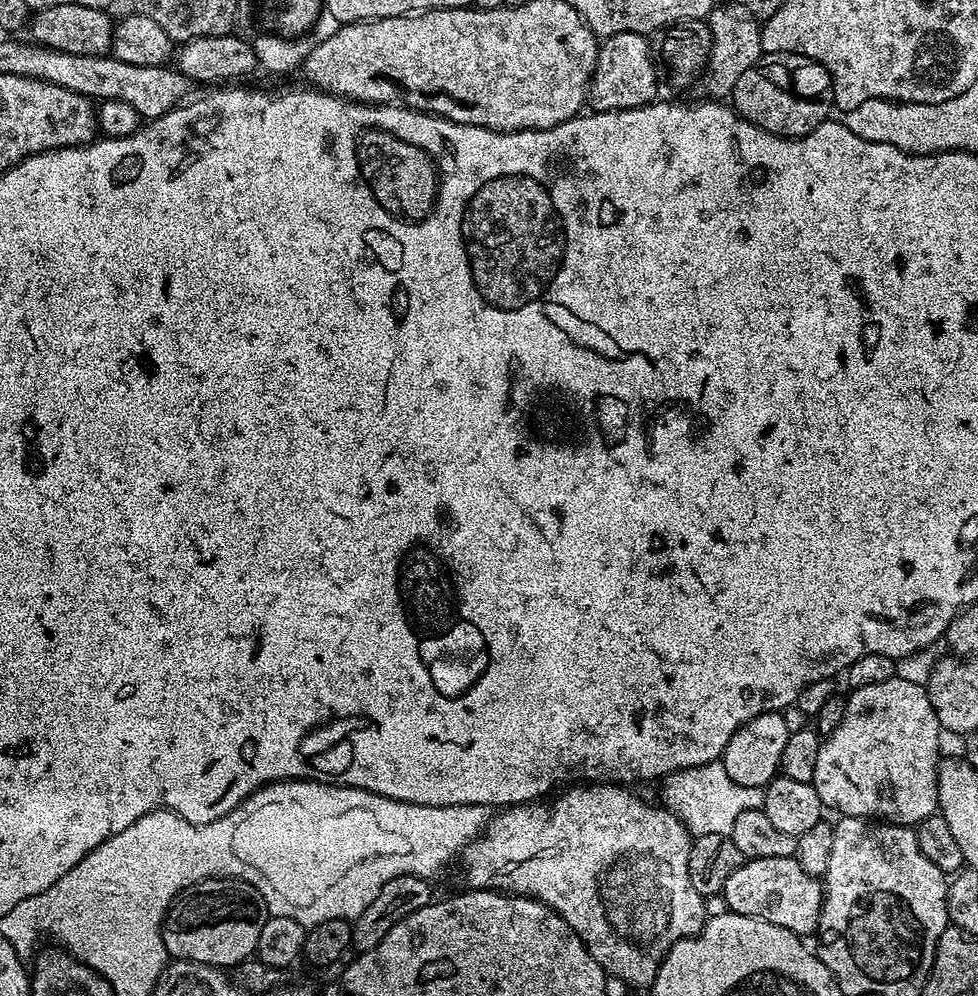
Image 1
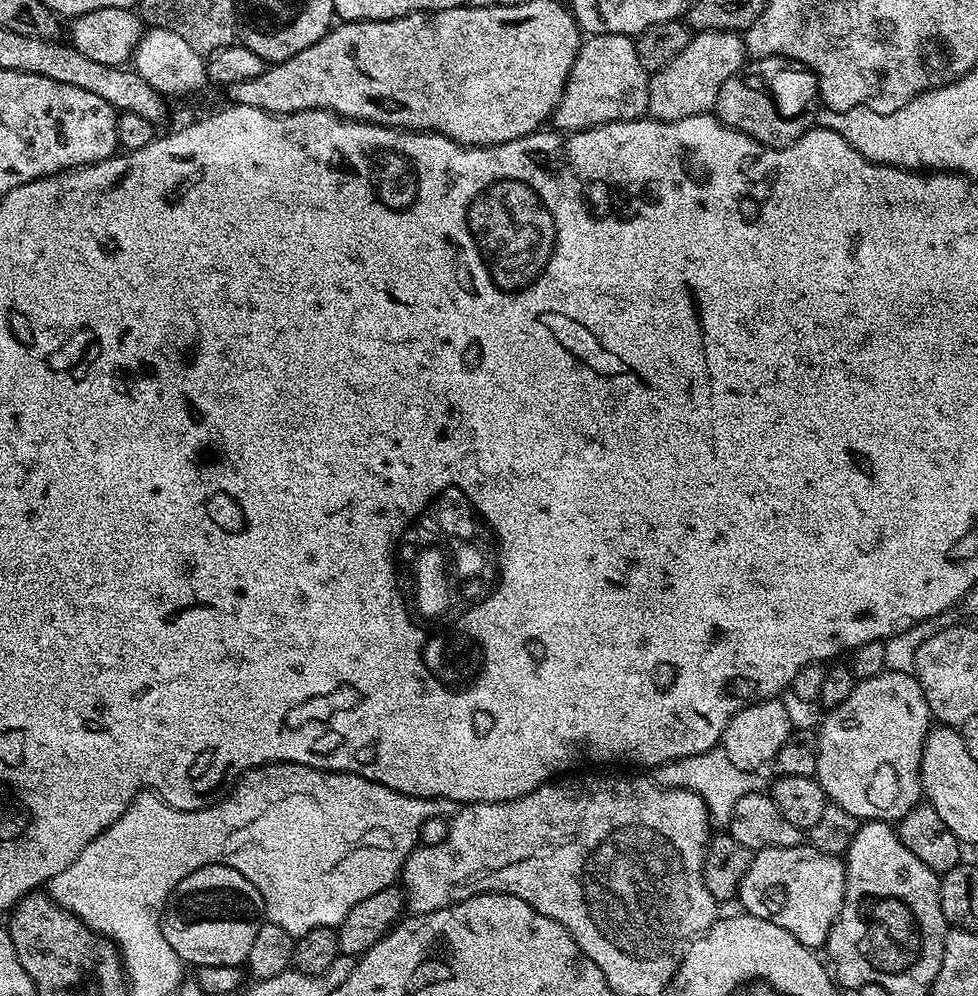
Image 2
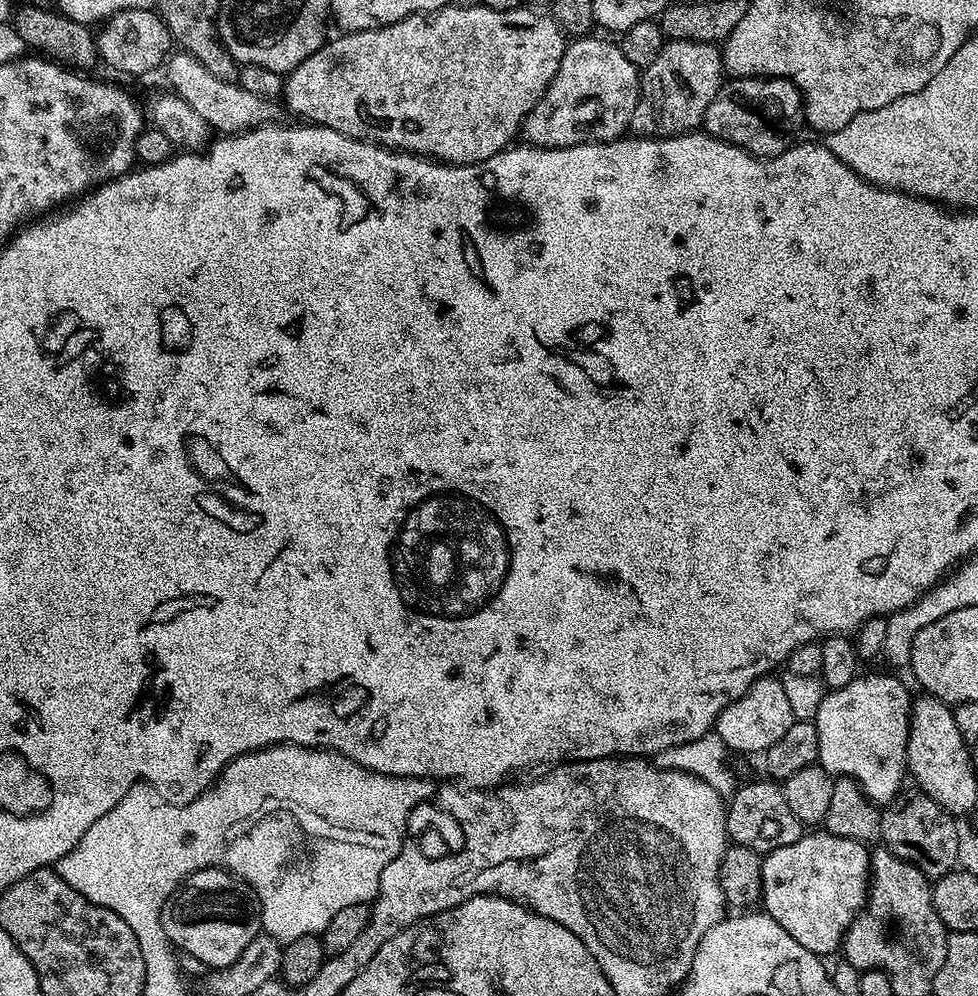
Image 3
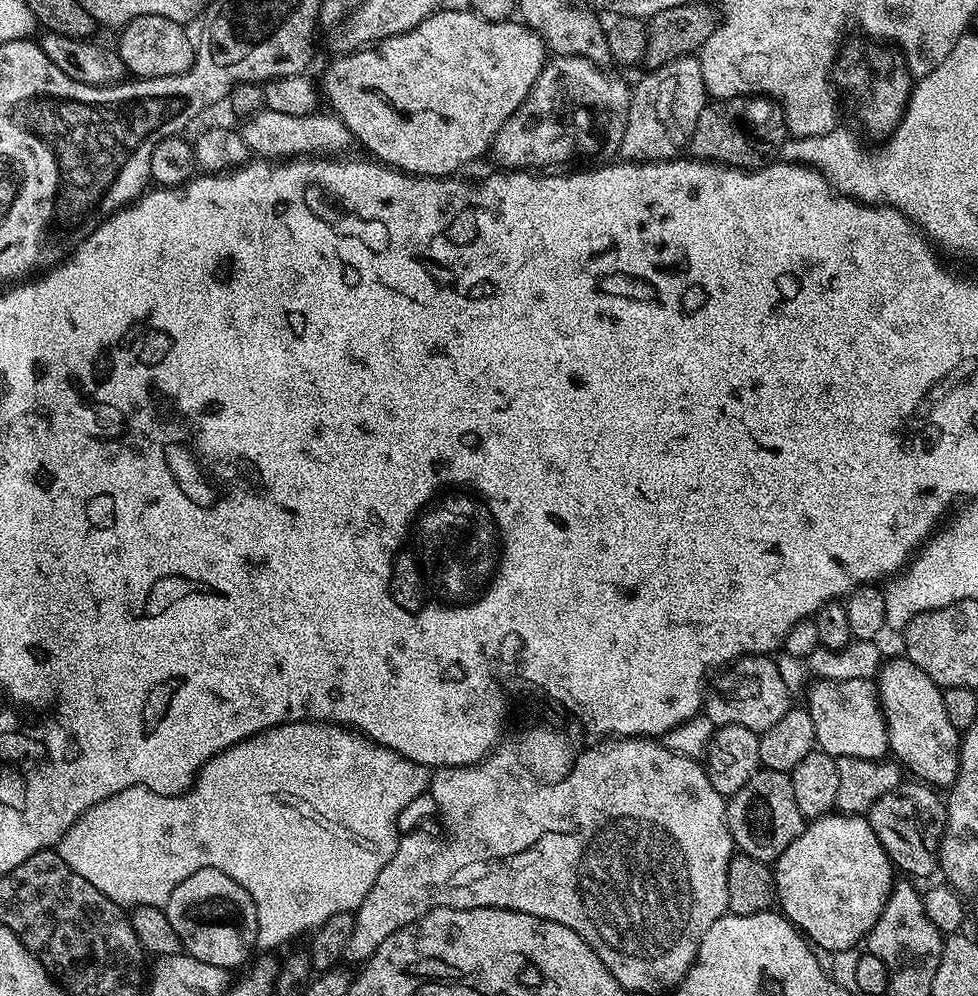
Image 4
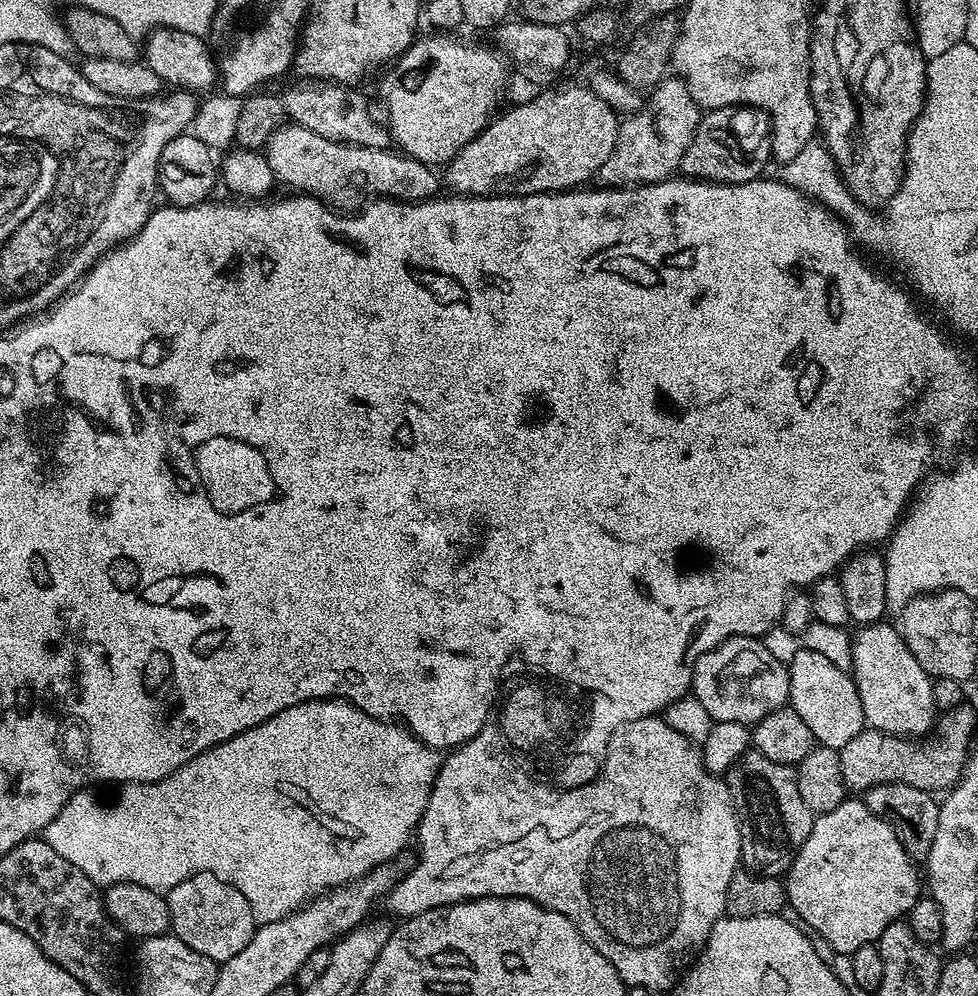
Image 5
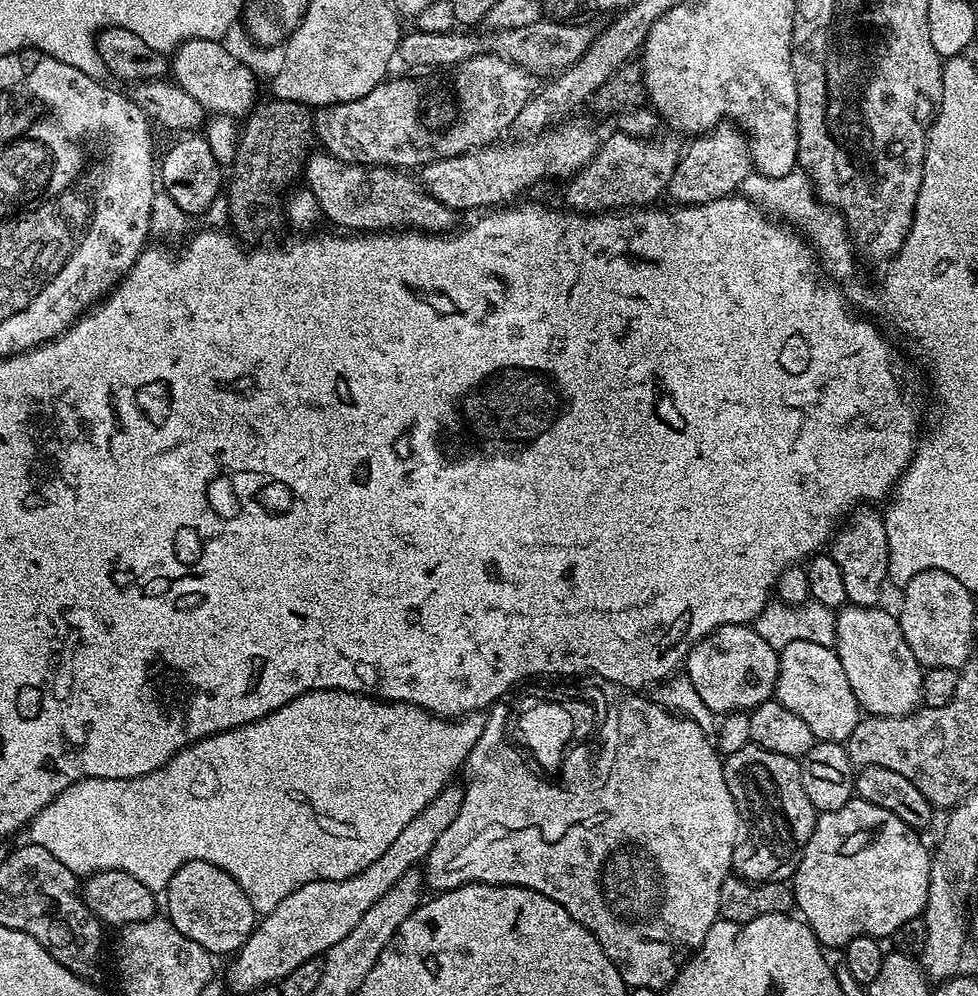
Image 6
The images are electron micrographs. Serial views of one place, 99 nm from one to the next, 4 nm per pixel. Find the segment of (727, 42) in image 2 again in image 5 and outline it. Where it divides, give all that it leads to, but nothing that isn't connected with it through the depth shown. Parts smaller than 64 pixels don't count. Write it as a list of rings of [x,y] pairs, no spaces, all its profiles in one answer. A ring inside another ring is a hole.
[[[680,78],[661,80],[651,96],[652,101],[649,104],[647,101],[640,111],[620,120],[614,150],[595,175],[603,187],[630,188],[638,184],[657,184],[680,172],[682,154],[686,154],[686,146],[690,146],[694,138],[702,109]]]

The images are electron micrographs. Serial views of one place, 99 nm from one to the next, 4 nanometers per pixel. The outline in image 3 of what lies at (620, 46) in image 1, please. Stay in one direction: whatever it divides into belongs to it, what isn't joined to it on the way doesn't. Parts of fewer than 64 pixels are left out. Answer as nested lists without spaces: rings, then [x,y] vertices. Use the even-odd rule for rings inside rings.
[[[585,34],[573,39],[565,47],[558,74],[554,74],[550,86],[544,91],[534,110],[526,114],[522,129],[523,139],[528,139],[525,141],[537,148],[565,148],[621,139],[629,131],[634,106],[638,106],[641,75],[641,69],[636,68],[634,62],[626,58],[626,54],[622,54],[619,43],[612,41],[611,44],[608,40],[599,40],[596,34]]]

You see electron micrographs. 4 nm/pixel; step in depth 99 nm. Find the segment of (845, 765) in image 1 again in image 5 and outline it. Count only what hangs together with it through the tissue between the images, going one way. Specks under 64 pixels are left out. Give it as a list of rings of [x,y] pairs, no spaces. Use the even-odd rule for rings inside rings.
[[[800,646],[790,663],[790,706],[810,726],[817,745],[839,749],[864,731],[866,721],[862,710],[862,698],[855,679],[845,669],[830,662],[826,655],[816,652],[812,646]]]

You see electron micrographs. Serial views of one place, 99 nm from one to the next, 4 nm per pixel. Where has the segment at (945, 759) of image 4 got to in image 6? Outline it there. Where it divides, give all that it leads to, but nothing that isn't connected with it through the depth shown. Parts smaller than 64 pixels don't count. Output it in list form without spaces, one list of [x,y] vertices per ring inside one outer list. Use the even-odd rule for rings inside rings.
[[[845,606],[835,613],[835,649],[856,695],[856,703],[873,716],[907,716],[921,703],[922,665],[914,658],[900,629],[900,621],[884,606]]]

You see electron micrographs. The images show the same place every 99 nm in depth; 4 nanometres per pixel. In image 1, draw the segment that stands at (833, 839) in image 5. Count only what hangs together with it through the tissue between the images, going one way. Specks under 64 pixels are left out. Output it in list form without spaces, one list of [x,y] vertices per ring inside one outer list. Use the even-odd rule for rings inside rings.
[[[795,856],[745,859],[738,870],[730,874],[722,895],[728,911],[765,920],[801,938],[815,933],[820,908],[824,905],[823,883],[817,877],[806,874]]]

